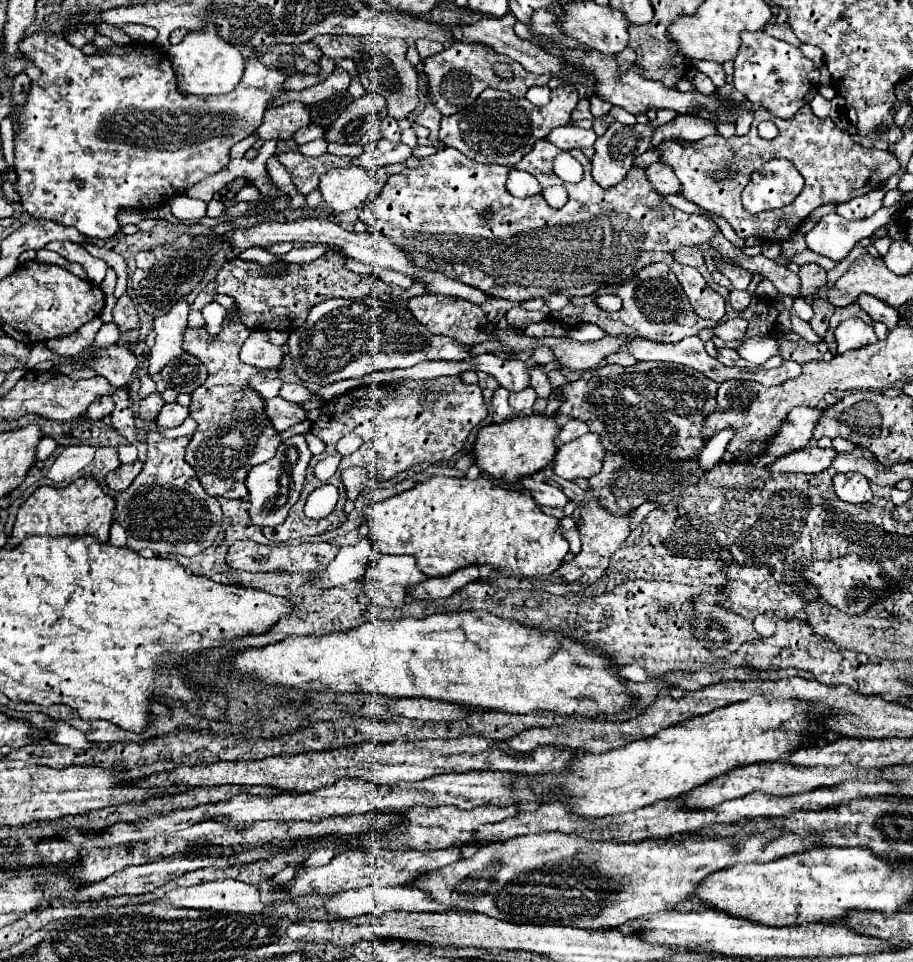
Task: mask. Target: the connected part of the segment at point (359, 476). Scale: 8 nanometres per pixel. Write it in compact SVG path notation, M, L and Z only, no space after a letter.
M345 469L341 473L341 479L343 479L343 485L347 489L347 497L351 501L355 501L357 495L363 491L365 483L369 481L369 475L365 469Z

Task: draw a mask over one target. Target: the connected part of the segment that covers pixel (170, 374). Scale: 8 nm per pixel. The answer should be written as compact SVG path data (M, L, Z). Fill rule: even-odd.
M185 351L179 355L179 359L169 361L161 369L161 377L175 391L191 393L193 389L197 389L205 381L207 371L205 371L205 365L195 355L189 355Z

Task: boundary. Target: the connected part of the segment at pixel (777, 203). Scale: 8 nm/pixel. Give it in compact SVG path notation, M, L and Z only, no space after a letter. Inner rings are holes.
M771 159L763 163L743 191L745 209L751 215L779 209L797 199L805 181L787 159Z

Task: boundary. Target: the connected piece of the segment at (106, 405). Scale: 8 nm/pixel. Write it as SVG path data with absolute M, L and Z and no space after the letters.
M103 395L103 399L97 399L95 403L91 403L91 407L87 409L87 417L89 419L103 419L105 415L109 415L115 409L113 403L113 395Z

